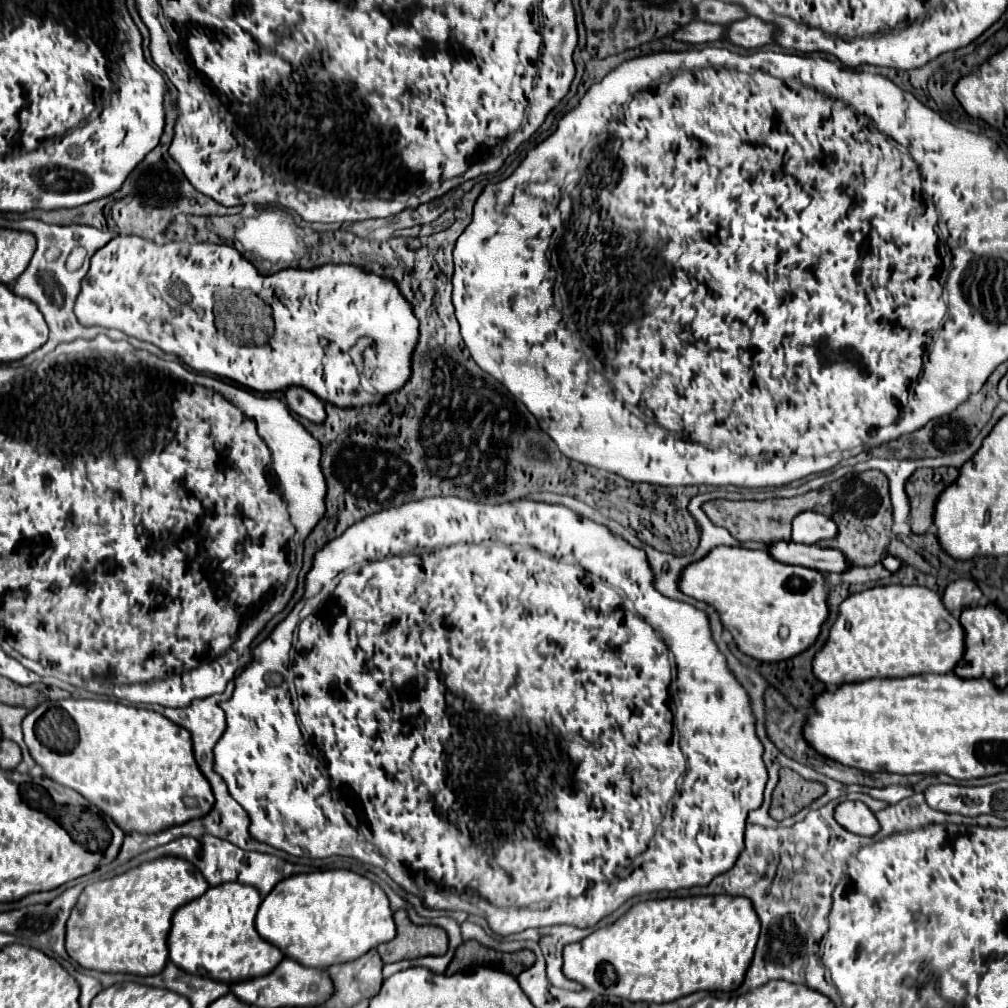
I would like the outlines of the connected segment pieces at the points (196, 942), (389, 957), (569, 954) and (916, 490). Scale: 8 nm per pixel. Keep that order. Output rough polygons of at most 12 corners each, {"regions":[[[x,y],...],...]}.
{"regions":[[[239,882],[181,906],[171,962],[229,986],[283,954],[255,930],[261,894]],[[393,914],[397,936],[379,944],[383,962],[447,952],[447,932]],[[745,896],[647,900],[563,950],[631,1002],[741,986]],[[921,468],[905,492],[911,532],[933,524],[939,492],[957,478],[957,468]]]}

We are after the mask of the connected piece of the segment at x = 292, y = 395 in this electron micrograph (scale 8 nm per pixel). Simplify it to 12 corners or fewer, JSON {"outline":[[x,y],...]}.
{"outline":[[299,386],[285,392],[289,408],[313,424],[325,422],[325,406]]}

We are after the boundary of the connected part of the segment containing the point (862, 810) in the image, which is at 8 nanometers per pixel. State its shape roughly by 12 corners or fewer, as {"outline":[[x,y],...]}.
{"outline":[[841,802],[835,820],[857,836],[875,836],[879,822],[863,802]]}

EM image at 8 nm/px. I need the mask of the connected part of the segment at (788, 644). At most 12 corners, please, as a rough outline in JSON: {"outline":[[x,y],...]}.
{"outline":[[713,548],[681,570],[759,662],[797,656],[827,618],[821,572]]}

